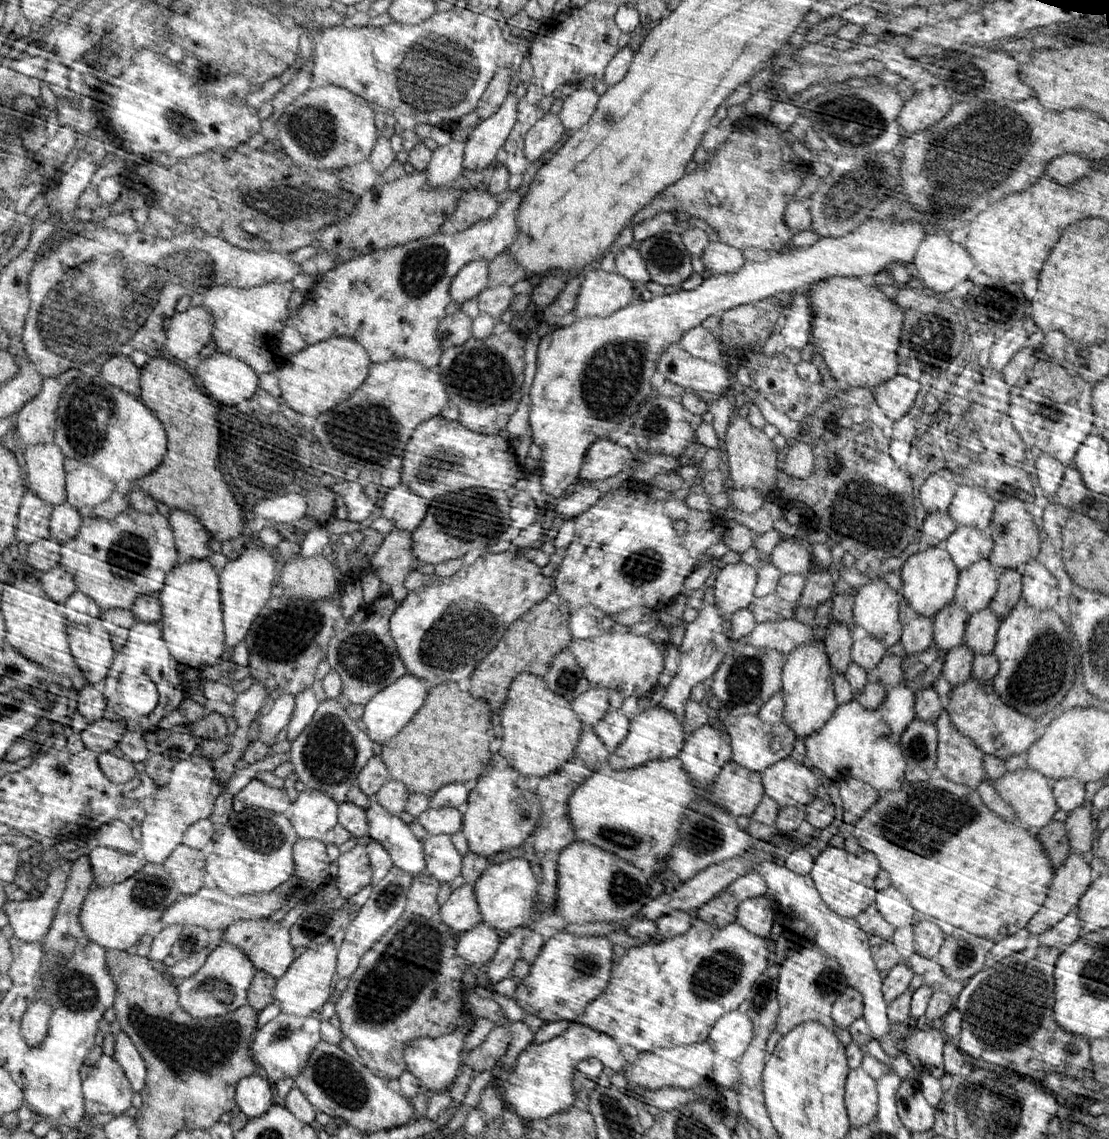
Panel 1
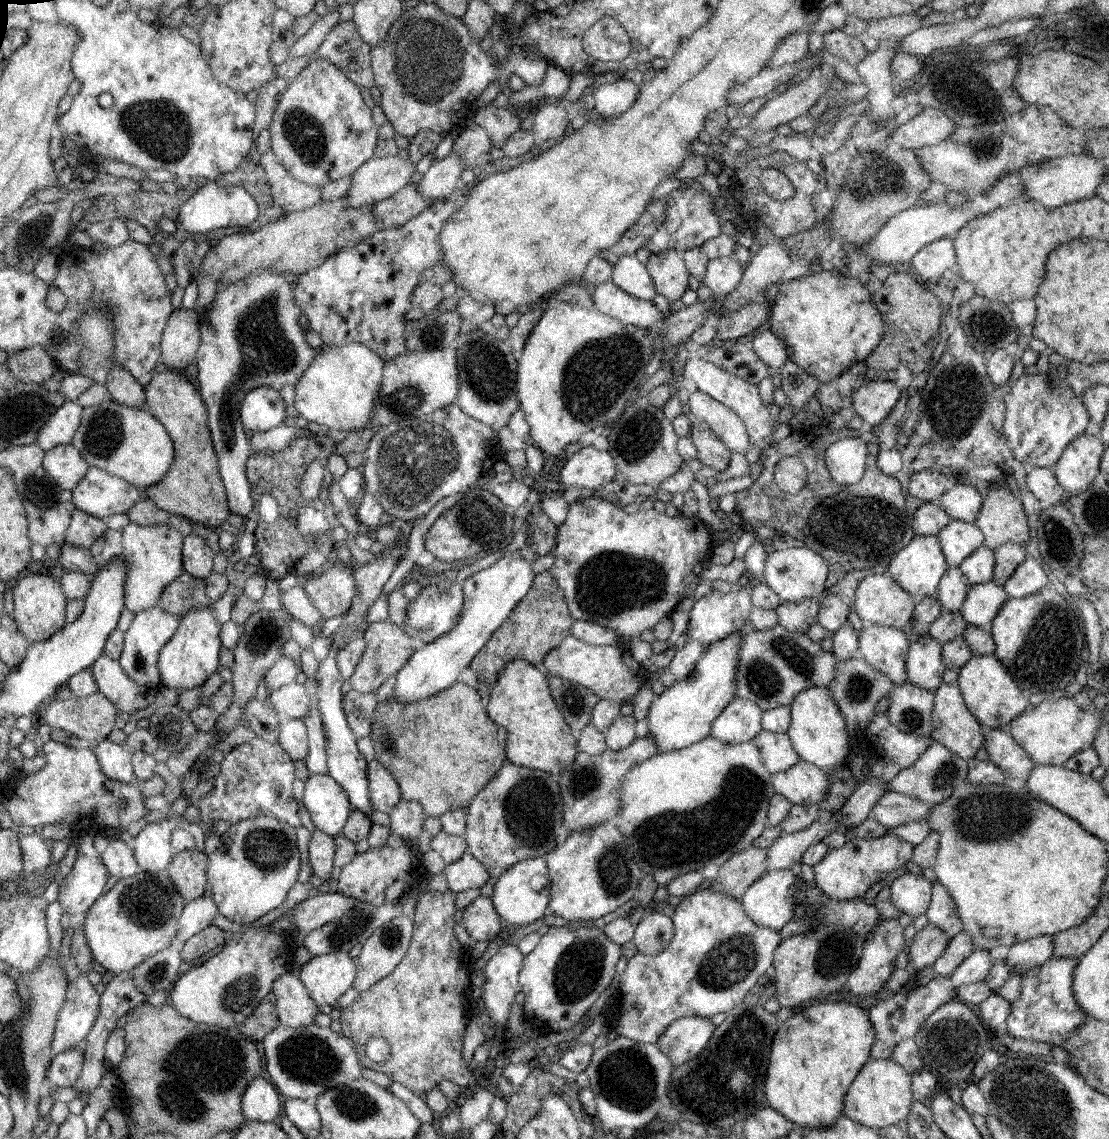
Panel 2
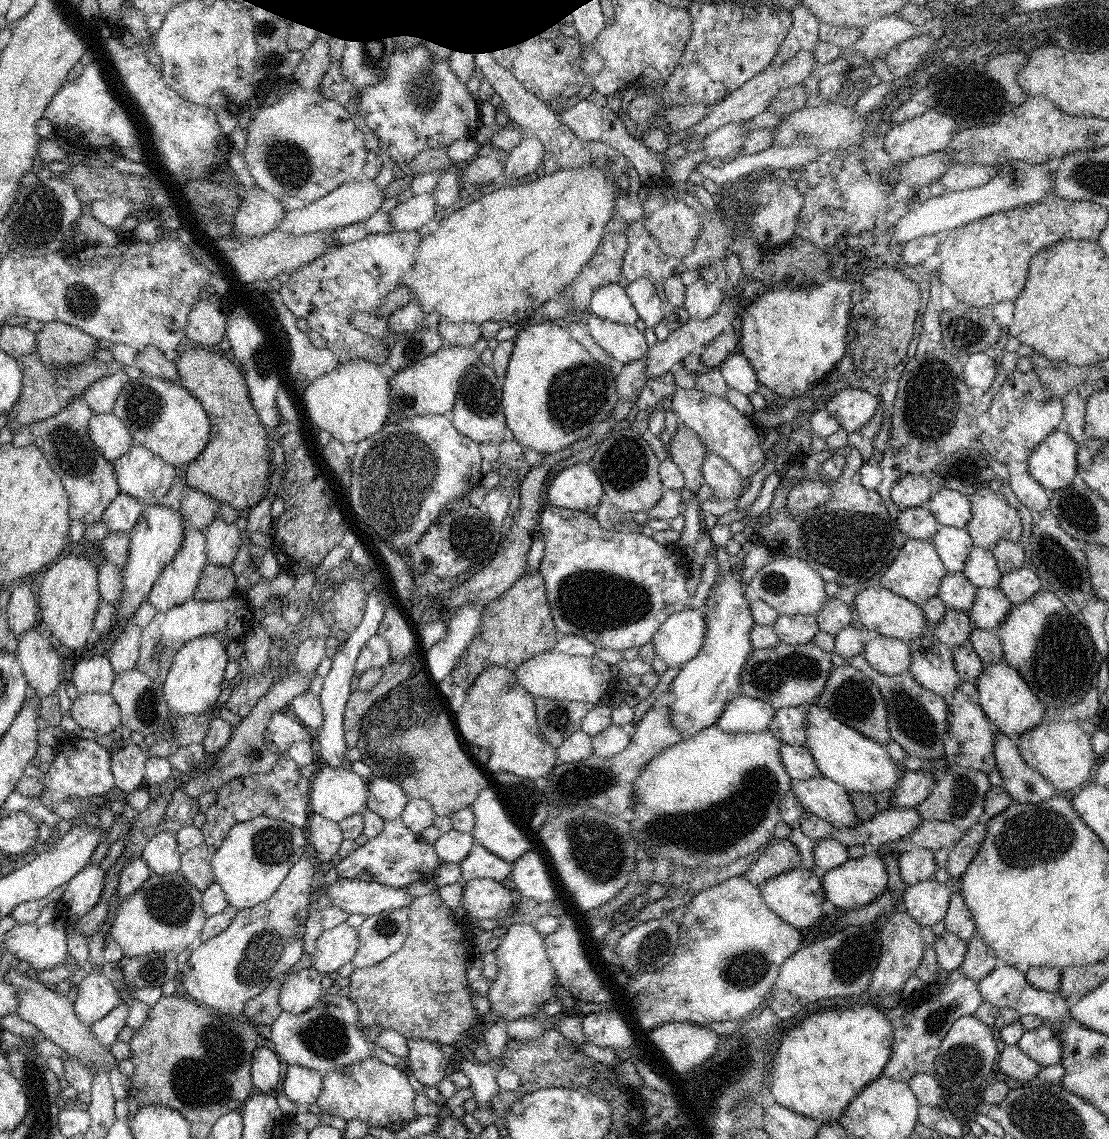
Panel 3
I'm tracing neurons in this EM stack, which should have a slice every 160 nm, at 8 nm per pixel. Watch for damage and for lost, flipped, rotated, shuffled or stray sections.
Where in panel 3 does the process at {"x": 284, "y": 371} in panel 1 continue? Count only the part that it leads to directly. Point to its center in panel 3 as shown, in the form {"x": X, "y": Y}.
{"x": 352, "y": 404}

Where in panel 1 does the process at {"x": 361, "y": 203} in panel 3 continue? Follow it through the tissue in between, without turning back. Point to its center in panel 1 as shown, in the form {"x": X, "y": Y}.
{"x": 447, "y": 164}

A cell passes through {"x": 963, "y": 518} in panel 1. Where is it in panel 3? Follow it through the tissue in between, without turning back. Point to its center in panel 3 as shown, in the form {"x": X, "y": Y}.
{"x": 952, "y": 509}

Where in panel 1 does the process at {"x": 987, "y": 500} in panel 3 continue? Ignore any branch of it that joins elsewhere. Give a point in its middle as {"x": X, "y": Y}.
{"x": 1016, "y": 538}

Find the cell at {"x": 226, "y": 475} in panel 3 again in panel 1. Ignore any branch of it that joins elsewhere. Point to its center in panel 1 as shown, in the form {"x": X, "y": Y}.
{"x": 191, "y": 479}

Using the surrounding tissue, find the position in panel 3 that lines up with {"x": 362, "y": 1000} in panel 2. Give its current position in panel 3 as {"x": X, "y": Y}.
{"x": 361, "y": 976}

